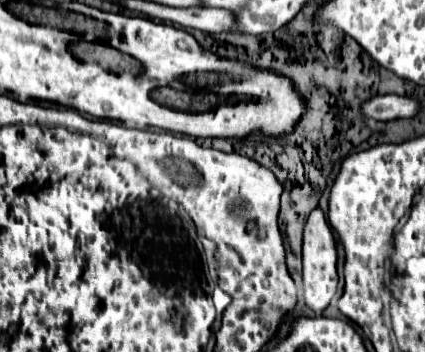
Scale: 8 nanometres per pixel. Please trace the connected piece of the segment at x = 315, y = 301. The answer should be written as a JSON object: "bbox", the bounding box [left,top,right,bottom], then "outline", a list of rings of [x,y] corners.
{"bbox":[303,208,337,316],"outline":[[[315,208],[309,214],[309,220],[303,230],[303,296],[305,304],[321,316],[321,312],[329,306],[331,298],[337,290],[337,250],[333,244],[331,230],[327,226],[327,220],[319,208]]]}

